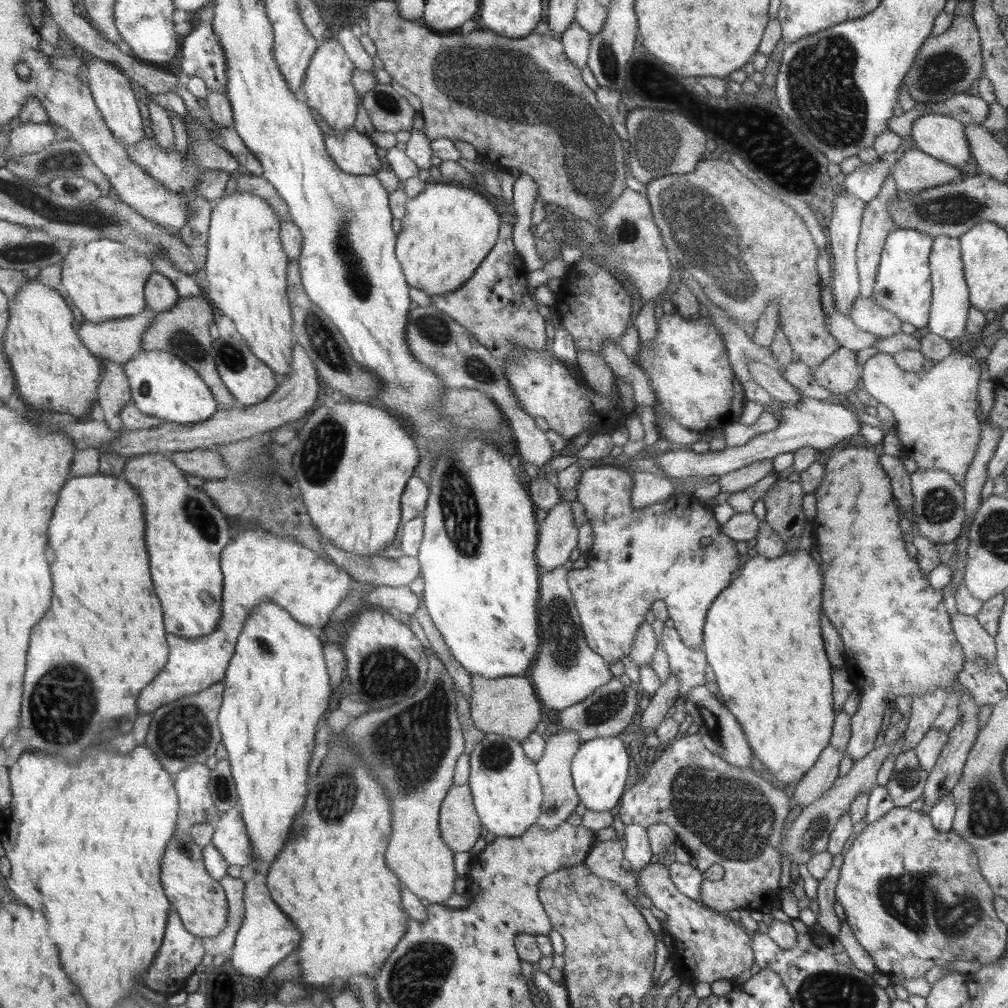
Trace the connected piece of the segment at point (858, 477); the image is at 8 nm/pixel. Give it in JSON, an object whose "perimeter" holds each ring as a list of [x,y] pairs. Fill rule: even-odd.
{"perimeter":[[[854,442],[846,448],[829,453],[824,468],[824,478],[815,494],[818,511],[813,520],[830,530],[832,536],[826,538],[826,544],[850,548],[818,548],[818,552],[822,554],[822,565],[819,566],[823,578],[822,612],[841,636],[847,654],[849,677],[861,696],[856,713],[851,717],[851,737],[845,750],[854,762],[866,757],[874,749],[874,742],[884,720],[884,696],[888,692],[909,698],[912,694],[943,688],[952,695],[953,682],[957,680],[957,673],[963,669],[966,660],[953,633],[942,591],[930,585],[918,562],[908,555],[898,525],[900,510],[892,496],[890,480],[879,463],[879,456],[865,443]]]}

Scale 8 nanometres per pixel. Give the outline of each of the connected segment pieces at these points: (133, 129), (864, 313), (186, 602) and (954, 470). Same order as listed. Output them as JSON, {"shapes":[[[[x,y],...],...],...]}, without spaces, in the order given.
{"shapes":[[[[97,56],[84,59],[83,64],[88,71],[88,75],[83,81],[91,90],[94,102],[101,112],[106,126],[112,131],[113,138],[122,141],[126,147],[142,141],[144,138],[142,117],[138,100],[130,88],[130,80],[110,62],[106,62]]],[[[858,297],[849,310],[850,320],[860,330],[886,338],[901,331],[901,320],[889,310],[878,306],[871,297]]],[[[163,453],[131,457],[125,464],[123,477],[138,492],[144,504],[146,548],[156,596],[161,602],[166,632],[195,639],[216,630],[222,618],[223,572],[220,555],[232,541],[226,516],[200,488],[190,486],[186,474]]],[[[955,346],[953,352],[934,364],[930,370],[922,369],[920,372],[908,372],[896,365],[892,355],[877,353],[865,362],[861,378],[866,392],[893,412],[894,430],[902,441],[904,454],[912,458],[919,469],[943,470],[962,487],[981,439],[981,422],[978,413],[978,383],[981,369],[975,357],[958,351],[959,348]]]]}

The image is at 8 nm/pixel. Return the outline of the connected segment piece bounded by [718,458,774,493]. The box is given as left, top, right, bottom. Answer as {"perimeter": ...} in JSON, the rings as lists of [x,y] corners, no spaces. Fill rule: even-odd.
{"perimeter":[[[774,458],[759,460],[750,466],[733,470],[728,474],[718,476],[718,484],[720,485],[720,493],[736,493],[748,489],[752,484],[756,484],[758,480],[768,476],[773,472]]]}

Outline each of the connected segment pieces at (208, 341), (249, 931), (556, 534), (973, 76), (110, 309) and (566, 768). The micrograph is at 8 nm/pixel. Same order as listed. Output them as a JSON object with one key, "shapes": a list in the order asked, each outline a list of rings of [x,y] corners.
{"shapes":[[[[200,295],[179,297],[177,303],[167,311],[157,313],[156,319],[152,319],[150,326],[145,330],[142,335],[143,350],[162,350],[177,356],[180,360],[183,360],[186,364],[189,364],[201,377],[202,380],[208,385],[208,388],[212,391],[216,402],[220,409],[232,409],[237,405],[236,400],[230,391],[226,388],[226,385],[222,382],[220,375],[218,374],[214,357],[211,355],[213,350],[213,339],[210,337],[209,326],[213,324],[214,320],[214,307],[209,301]]],[[[256,871],[254,878],[245,883],[243,901],[245,917],[238,929],[232,953],[228,957],[234,972],[257,980],[266,977],[278,962],[296,950],[301,941],[301,934],[289,916],[272,900],[266,873]]],[[[561,501],[547,512],[546,520],[538,527],[535,555],[540,569],[562,568],[577,549],[578,529],[573,522],[570,504]]],[[[955,16],[952,26],[940,36],[930,36],[915,56],[910,72],[899,86],[908,89],[917,104],[938,102],[954,94],[968,93],[974,81],[984,76],[983,56],[977,27],[970,16]]],[[[110,239],[93,240],[86,244],[73,244],[70,252],[61,262],[61,289],[72,299],[86,321],[99,323],[112,319],[142,314],[148,307],[145,303],[144,288],[148,277],[153,273],[153,264],[148,257],[138,254],[133,248]]],[[[561,728],[545,741],[544,755],[538,762],[535,762],[543,790],[541,811],[535,824],[539,824],[548,832],[558,828],[559,824],[566,822],[568,817],[575,812],[576,806],[578,806],[578,803],[581,801],[574,788],[571,775],[571,763],[581,743],[576,731]]]]}

